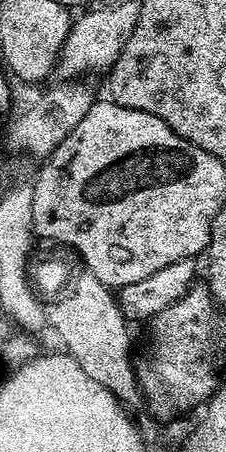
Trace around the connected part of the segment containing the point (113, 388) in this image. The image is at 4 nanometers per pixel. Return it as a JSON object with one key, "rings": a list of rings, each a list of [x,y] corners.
{"rings":[[[56,247],[53,250],[32,265],[32,284],[41,298],[49,326],[56,329],[67,352],[96,382],[102,383],[121,402],[138,399],[140,388],[134,357],[132,361],[130,355],[130,327],[120,309],[119,300],[113,290],[97,277],[74,279],[74,274],[80,271],[79,266],[66,259],[65,248]]]}

